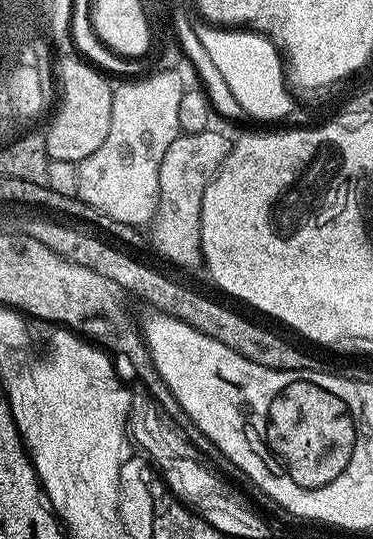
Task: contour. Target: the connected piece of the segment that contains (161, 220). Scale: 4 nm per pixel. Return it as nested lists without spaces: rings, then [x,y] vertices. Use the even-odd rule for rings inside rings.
[[[181,133],[167,147],[163,163],[159,167],[159,187],[161,201],[157,204],[153,237],[157,240],[157,249],[169,261],[177,265],[198,265],[203,261],[201,254],[201,208],[205,189],[213,181],[213,176],[221,170],[221,164],[227,159],[231,148],[228,136],[223,139],[211,139],[211,145],[199,151],[197,139],[193,133]]]

